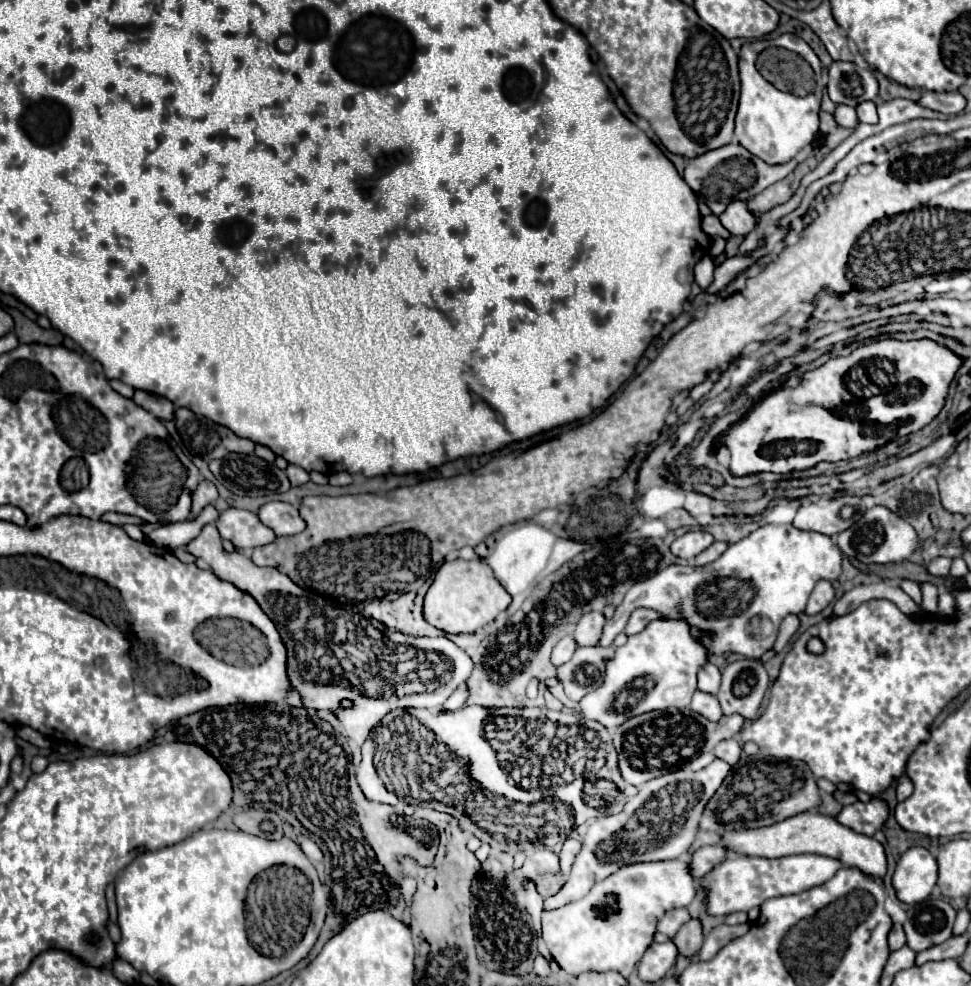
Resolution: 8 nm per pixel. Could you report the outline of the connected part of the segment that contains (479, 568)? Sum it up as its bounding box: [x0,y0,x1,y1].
[423,560,511,634]

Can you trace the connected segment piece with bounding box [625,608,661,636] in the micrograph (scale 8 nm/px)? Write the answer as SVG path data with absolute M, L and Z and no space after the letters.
M637 608L637 610L631 614L631 618L629 618L627 626L625 626L627 636L639 634L651 620L655 620L655 618L659 618L659 616L661 616L661 614L655 612L655 610L649 610L649 608Z

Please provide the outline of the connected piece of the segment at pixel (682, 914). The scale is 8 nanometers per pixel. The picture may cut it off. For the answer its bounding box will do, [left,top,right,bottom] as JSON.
[657,908,691,938]

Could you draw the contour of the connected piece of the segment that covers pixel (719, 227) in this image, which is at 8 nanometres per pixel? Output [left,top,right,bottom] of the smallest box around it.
[703,214,729,238]

